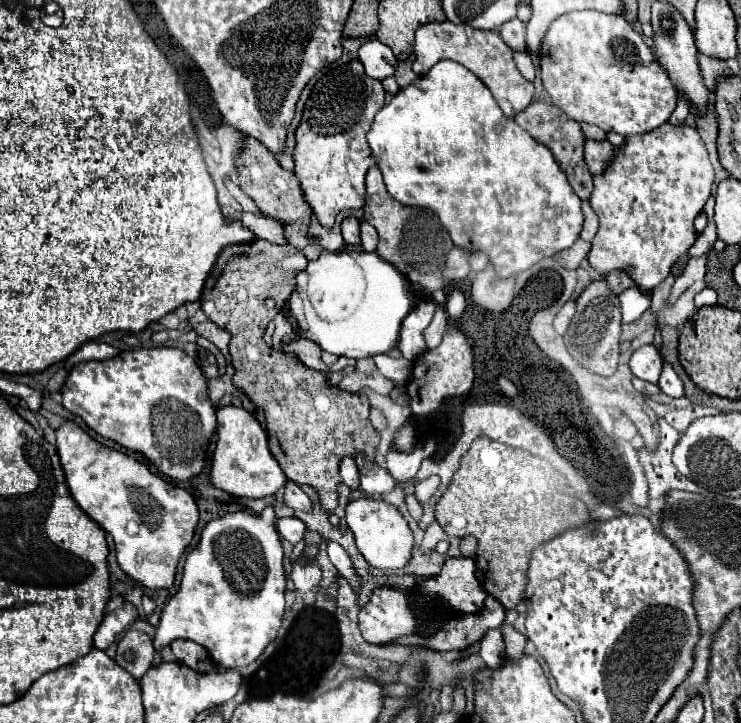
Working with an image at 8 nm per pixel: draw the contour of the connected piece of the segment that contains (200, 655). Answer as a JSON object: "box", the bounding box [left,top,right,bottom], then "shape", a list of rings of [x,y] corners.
{"box":[172,639,214,673],"shape":[[[176,639],[172,641],[172,653],[176,655],[176,659],[180,663],[184,663],[186,667],[198,671],[198,673],[210,673],[214,669],[214,663],[208,655],[208,651],[192,641],[184,641],[184,639]]]}

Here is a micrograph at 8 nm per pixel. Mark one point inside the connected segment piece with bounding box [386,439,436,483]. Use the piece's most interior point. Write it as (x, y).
(403, 466)

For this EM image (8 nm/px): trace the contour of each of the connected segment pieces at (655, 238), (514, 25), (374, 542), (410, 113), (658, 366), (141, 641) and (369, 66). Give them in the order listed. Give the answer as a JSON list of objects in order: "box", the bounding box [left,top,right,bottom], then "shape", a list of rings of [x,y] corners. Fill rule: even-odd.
[{"box":[588,123,714,291],"shape":[[[664,123],[660,125],[660,129],[654,129],[652,133],[640,133],[640,137],[628,137],[626,143],[622,147],[616,147],[616,155],[614,155],[614,161],[610,163],[610,167],[606,169],[604,175],[596,175],[594,177],[594,191],[592,191],[592,197],[590,197],[590,205],[592,209],[598,213],[600,217],[600,229],[592,241],[592,249],[588,253],[588,261],[590,265],[602,273],[602,275],[608,275],[610,271],[614,269],[626,269],[630,273],[630,277],[636,281],[636,285],[640,289],[646,289],[646,291],[652,291],[660,281],[664,281],[670,273],[670,267],[682,257],[688,253],[688,249],[694,245],[696,241],[696,231],[694,231],[694,217],[698,213],[702,213],[702,207],[706,205],[708,197],[710,197],[710,191],[712,191],[712,183],[714,183],[714,169],[710,165],[710,159],[708,159],[708,151],[704,147],[704,141],[700,139],[698,131],[690,125],[670,125],[670,123]]]},{"box":[500,19,526,49],"shape":[[[512,19],[500,27],[500,37],[512,49],[526,49],[526,25],[520,19]]]},{"box":[346,497,414,569],"shape":[[[362,497],[356,501],[350,501],[346,507],[346,521],[356,537],[356,545],[364,559],[376,567],[376,569],[404,569],[412,557],[412,547],[414,547],[414,537],[412,531],[402,517],[402,513],[388,505],[382,499],[374,497]]]},{"box":[368,59,584,277],"shape":[[[444,59],[444,61],[436,63],[426,75],[418,77],[414,83],[410,83],[404,89],[400,89],[392,97],[392,101],[378,111],[374,123],[372,123],[370,131],[368,131],[368,143],[370,143],[372,153],[378,159],[378,167],[382,171],[382,175],[384,175],[384,183],[386,183],[388,193],[402,205],[434,211],[438,215],[438,219],[442,221],[442,225],[446,227],[446,231],[450,233],[454,245],[462,247],[462,249],[466,249],[470,253],[474,253],[474,251],[486,253],[490,263],[494,265],[498,277],[514,277],[514,275],[530,269],[532,265],[536,265],[540,259],[552,257],[558,251],[568,249],[580,237],[580,229],[582,229],[582,223],[584,223],[582,201],[574,193],[574,189],[568,185],[566,173],[560,169],[560,165],[554,159],[552,151],[546,149],[546,145],[536,141],[532,135],[528,135],[528,131],[524,131],[520,125],[516,125],[514,119],[504,117],[504,113],[498,109],[498,105],[496,105],[492,93],[488,91],[488,87],[472,71],[468,71],[464,65],[460,65],[456,61]]]},{"box":[630,345,662,383],"shape":[[[644,345],[634,351],[630,359],[630,369],[638,379],[658,383],[662,373],[662,355],[654,345]]]},{"box":[116,629,154,679],"shape":[[[136,629],[124,631],[118,651],[116,651],[116,663],[126,669],[134,679],[142,679],[142,675],[152,667],[154,659],[154,645],[152,639]]]},{"box":[358,39,396,81],"shape":[[[378,39],[366,41],[358,51],[358,59],[364,65],[366,75],[372,79],[378,79],[378,81],[394,75],[394,71],[396,71],[396,57],[394,57],[392,49],[386,47],[384,43],[380,43]]]}]

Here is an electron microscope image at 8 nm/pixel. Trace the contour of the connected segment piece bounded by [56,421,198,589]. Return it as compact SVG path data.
M74 421L60 425L56 447L74 501L112 535L120 569L148 589L172 587L178 561L190 545L198 523L198 507L192 495L164 481L138 459L98 443Z

